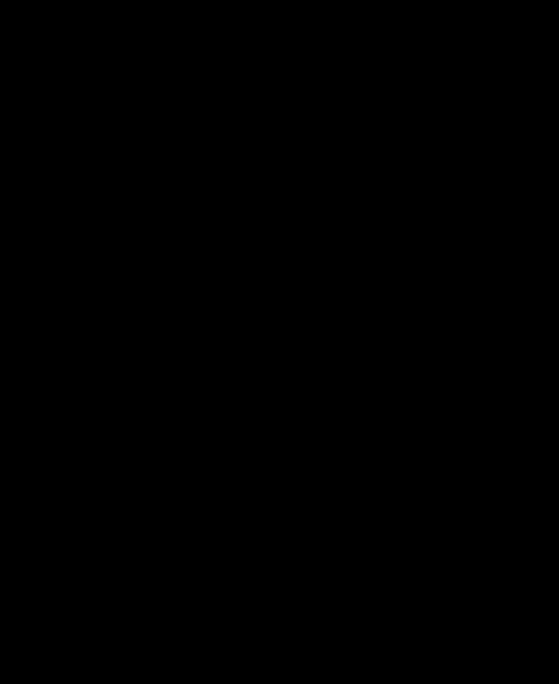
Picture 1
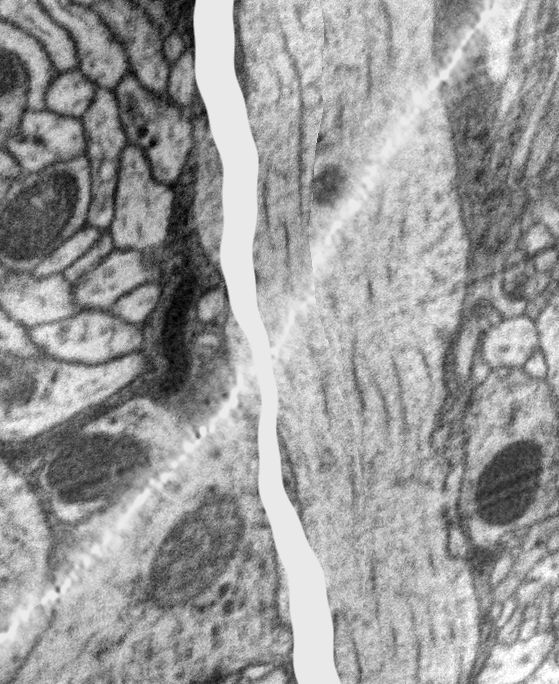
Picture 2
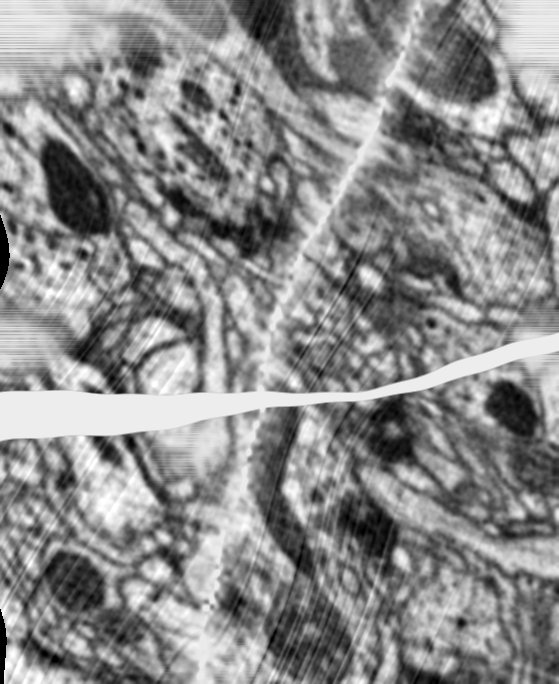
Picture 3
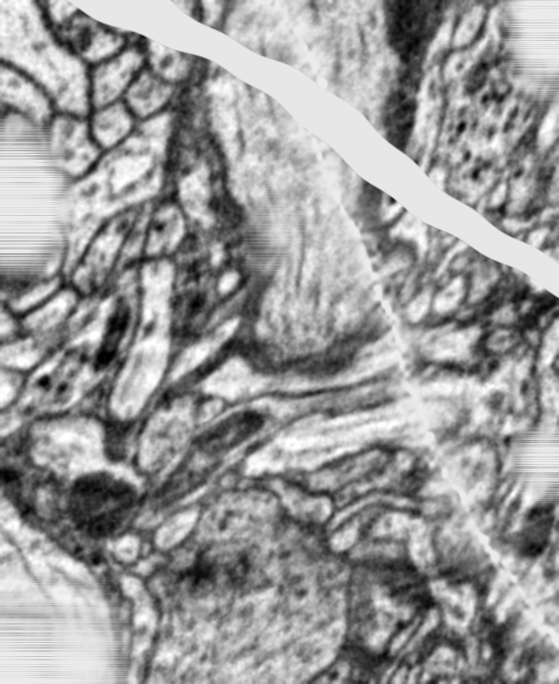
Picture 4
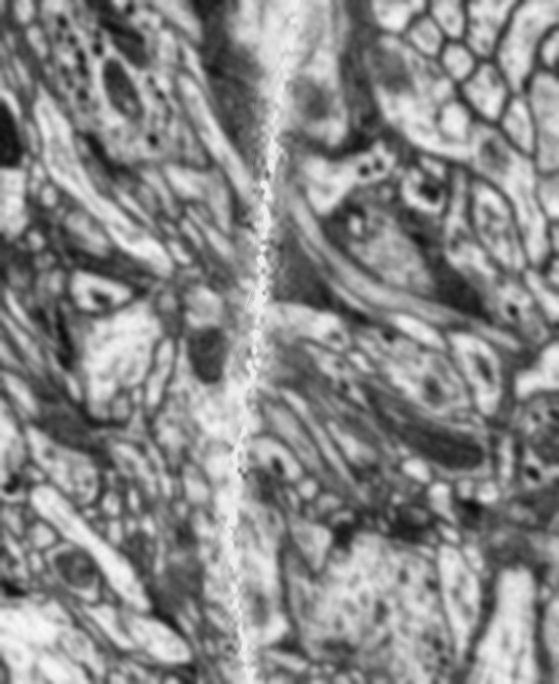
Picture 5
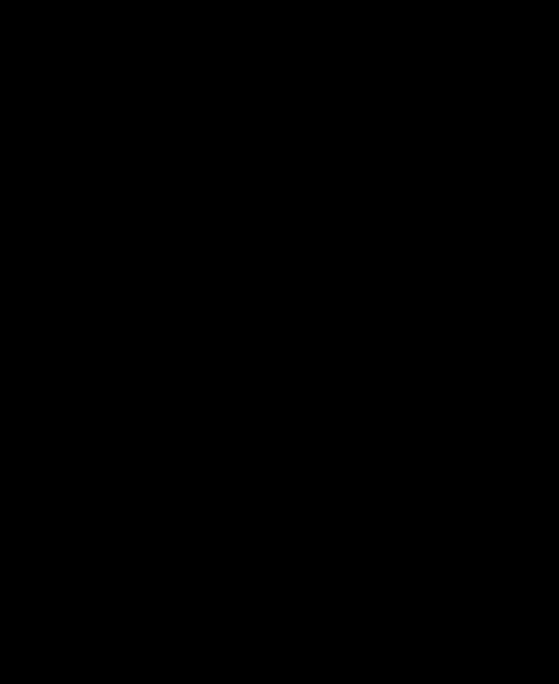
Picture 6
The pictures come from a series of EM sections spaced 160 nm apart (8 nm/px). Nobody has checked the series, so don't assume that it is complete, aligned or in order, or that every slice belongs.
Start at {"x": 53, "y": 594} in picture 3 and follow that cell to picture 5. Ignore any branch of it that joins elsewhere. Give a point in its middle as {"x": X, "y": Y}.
{"x": 43, "y": 537}

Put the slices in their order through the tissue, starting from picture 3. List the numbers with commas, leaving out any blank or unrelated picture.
3, 5, 4, 2

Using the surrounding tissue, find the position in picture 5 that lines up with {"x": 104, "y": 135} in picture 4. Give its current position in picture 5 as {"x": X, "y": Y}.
{"x": 469, "y": 74}

